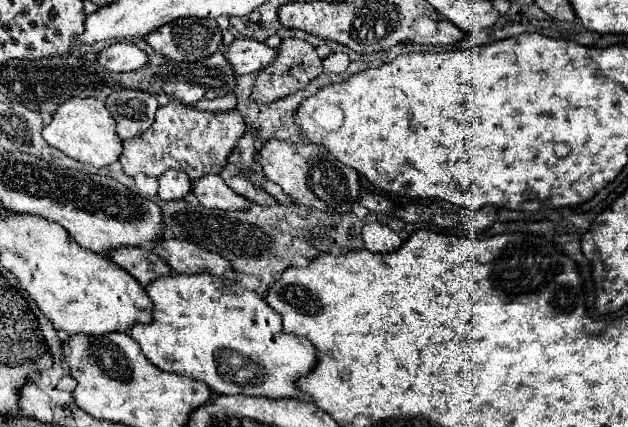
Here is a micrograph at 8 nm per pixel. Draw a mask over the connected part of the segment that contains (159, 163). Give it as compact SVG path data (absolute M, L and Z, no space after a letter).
M170 100L156 110L154 124L144 134L124 142L120 164L128 176L146 174L158 178L166 170L174 168L186 172L192 180L198 180L206 174L218 174L224 168L226 156L234 150L244 130L244 118L236 108L224 112L208 112L190 108L178 100Z

